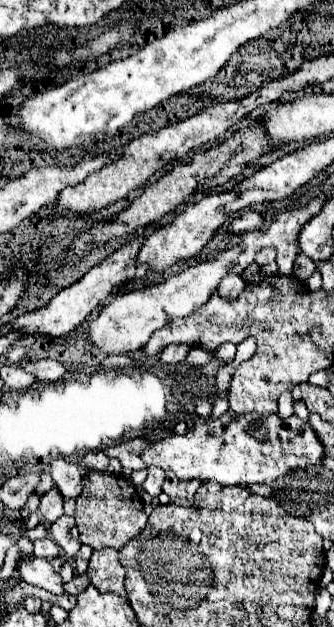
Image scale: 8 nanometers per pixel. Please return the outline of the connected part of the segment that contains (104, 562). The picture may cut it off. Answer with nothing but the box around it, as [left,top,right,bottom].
[87,548,127,598]

